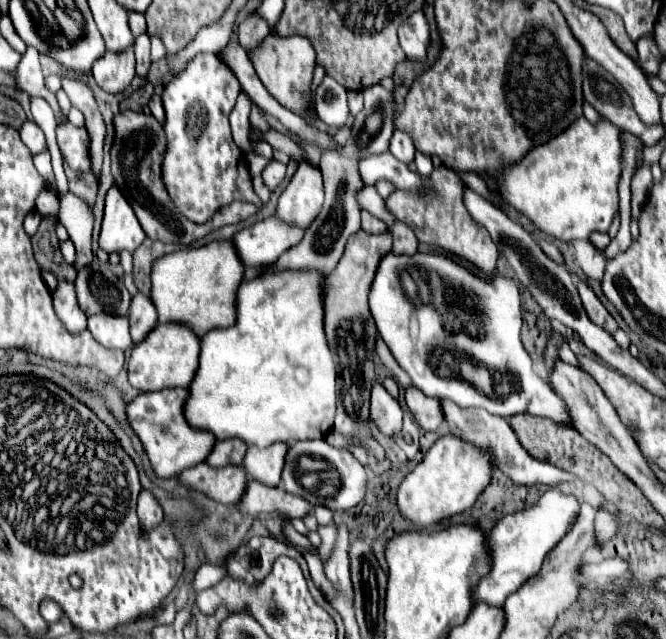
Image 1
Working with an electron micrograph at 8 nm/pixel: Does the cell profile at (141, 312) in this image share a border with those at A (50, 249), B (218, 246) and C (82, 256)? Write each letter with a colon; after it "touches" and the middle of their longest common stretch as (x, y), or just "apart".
A: apart
B: touches (155, 309)
C: apart

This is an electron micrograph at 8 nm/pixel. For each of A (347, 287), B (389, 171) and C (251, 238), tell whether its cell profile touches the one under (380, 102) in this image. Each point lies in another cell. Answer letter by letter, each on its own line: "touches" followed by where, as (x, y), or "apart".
A: touches (342, 253)
B: touches (363, 159)
C: touches (280, 255)

